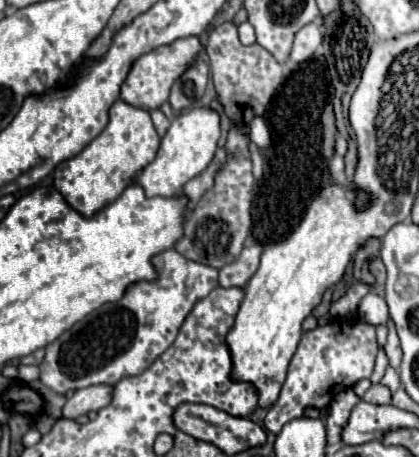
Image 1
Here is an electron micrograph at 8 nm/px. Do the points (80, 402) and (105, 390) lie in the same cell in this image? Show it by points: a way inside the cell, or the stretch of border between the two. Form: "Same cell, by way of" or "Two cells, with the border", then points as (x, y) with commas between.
Same cell, by way of (92, 398)

